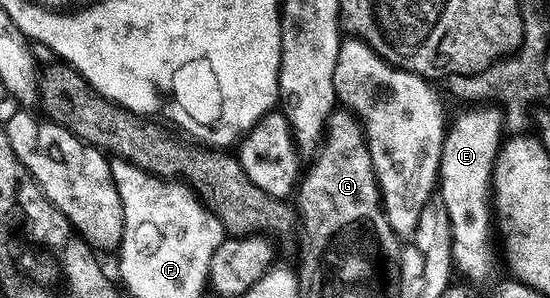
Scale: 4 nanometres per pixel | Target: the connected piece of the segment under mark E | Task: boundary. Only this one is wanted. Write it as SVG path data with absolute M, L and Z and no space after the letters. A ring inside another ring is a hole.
M466 111L449 124L446 139L442 142L442 160L438 166L440 202L448 209L452 241L454 242L454 267L470 279L482 279L490 271L490 229L492 233L491 171L500 148L498 134L502 123L494 111Z

